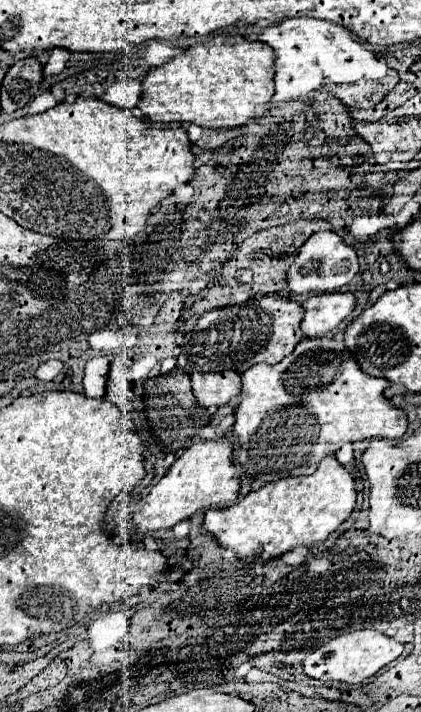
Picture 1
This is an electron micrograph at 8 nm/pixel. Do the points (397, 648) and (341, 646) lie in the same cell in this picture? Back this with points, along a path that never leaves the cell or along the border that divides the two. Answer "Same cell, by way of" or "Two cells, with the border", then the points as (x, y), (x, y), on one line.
Same cell, by way of (395, 653), (371, 654)

